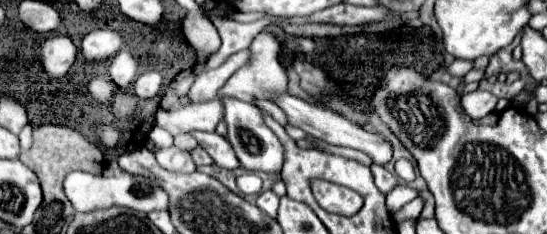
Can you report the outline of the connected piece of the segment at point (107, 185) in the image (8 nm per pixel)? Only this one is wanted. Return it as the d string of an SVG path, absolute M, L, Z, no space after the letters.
M108 162L104 168L102 176L94 176L88 172L70 172L68 178L64 180L64 192L72 206L80 212L96 210L96 208L108 208L112 204L116 206L126 206L138 212L154 212L154 210L168 210L168 194L166 190L150 178L130 174L122 170L116 162Z

